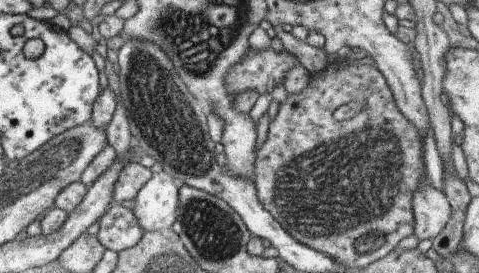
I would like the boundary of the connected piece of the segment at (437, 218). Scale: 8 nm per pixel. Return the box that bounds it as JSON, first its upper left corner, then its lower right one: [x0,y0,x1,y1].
[412,177,450,241]

